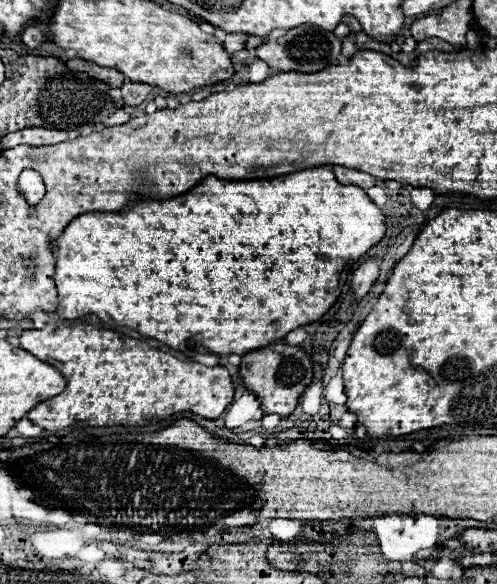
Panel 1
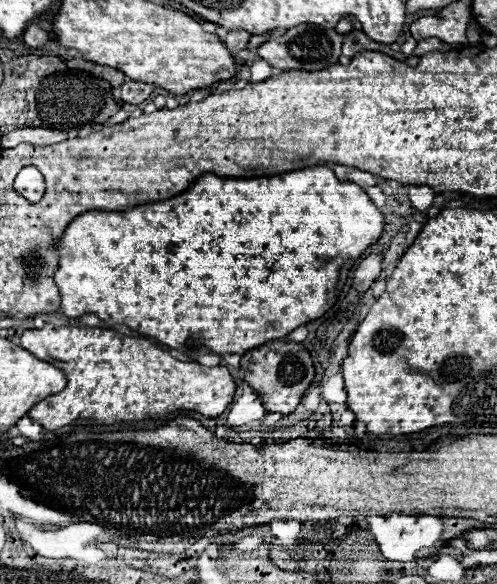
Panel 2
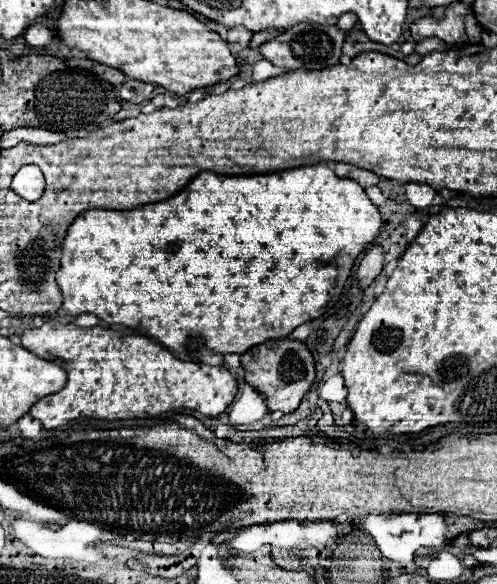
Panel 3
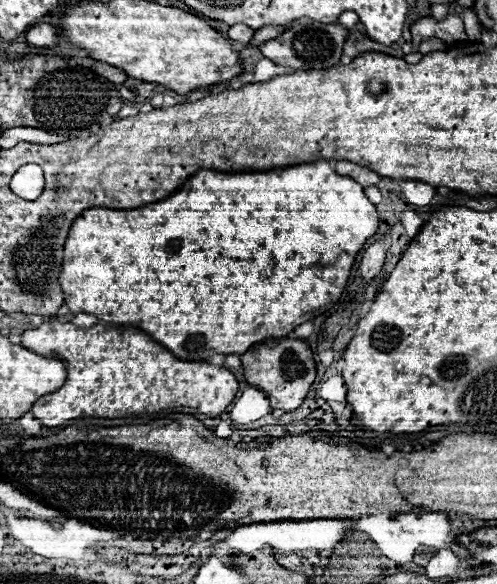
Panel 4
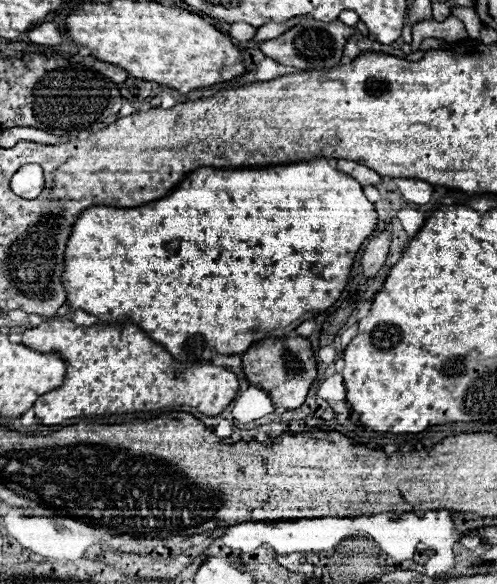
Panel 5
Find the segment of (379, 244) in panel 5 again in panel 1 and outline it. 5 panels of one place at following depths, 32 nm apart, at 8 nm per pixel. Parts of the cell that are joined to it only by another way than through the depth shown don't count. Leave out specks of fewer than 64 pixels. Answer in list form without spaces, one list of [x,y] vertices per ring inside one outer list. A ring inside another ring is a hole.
[[[370,258],[360,264],[360,268],[352,276],[352,290],[358,300],[370,292],[378,274],[380,274],[380,260],[378,258]]]

